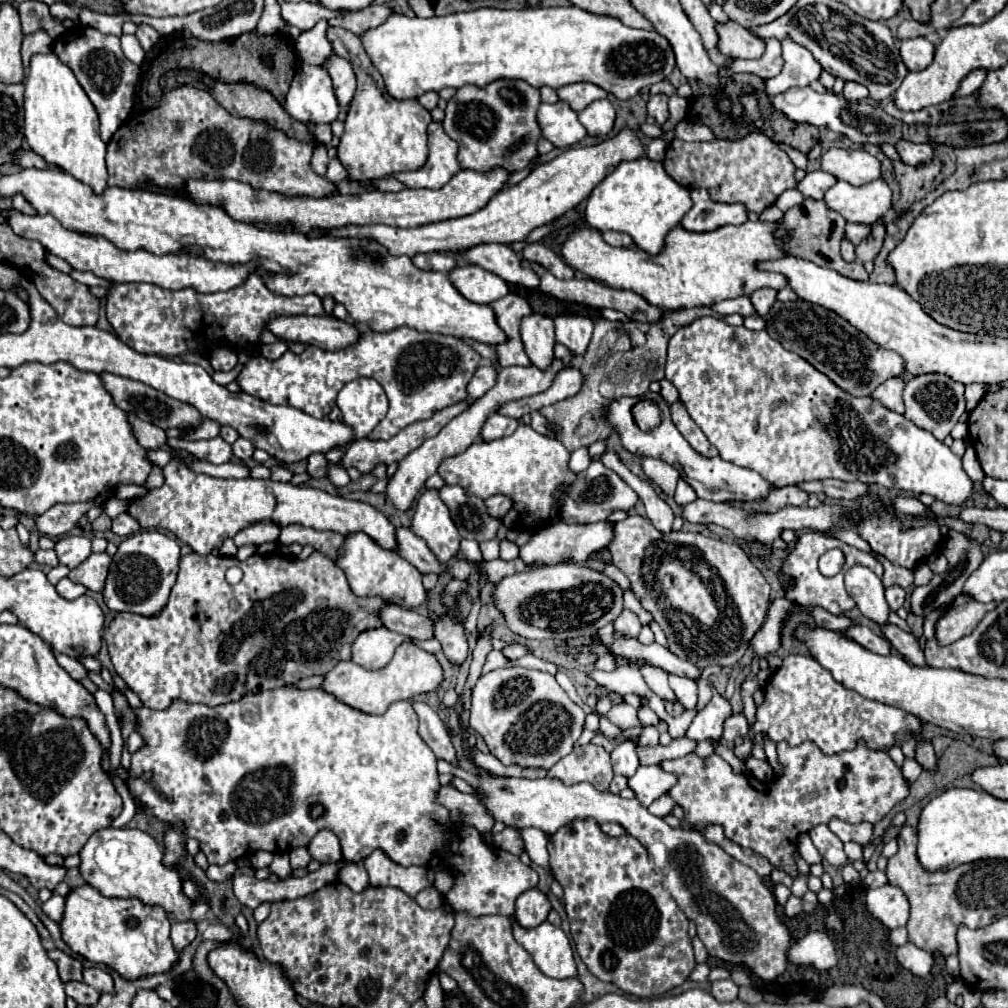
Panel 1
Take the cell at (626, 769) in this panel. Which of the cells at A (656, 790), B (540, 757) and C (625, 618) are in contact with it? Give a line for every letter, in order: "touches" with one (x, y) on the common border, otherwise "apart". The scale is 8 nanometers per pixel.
A: touches (635, 772)
B: apart
C: apart

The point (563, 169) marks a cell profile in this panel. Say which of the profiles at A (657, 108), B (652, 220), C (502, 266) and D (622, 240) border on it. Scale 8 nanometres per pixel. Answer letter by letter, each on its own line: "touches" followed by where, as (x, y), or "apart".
A: apart
B: touches (611, 170)
C: touches (483, 242)
D: apart

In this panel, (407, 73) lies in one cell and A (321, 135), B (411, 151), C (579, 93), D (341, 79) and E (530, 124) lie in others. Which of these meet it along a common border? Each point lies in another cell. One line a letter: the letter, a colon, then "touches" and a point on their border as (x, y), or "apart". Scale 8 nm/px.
A: apart
B: touches (381, 74)
C: touches (585, 81)
D: apart
E: touches (499, 78)

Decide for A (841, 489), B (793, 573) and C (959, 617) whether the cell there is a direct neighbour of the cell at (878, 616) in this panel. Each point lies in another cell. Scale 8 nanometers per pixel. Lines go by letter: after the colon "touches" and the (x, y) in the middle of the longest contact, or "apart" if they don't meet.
A: apart
B: touches (844, 575)
C: apart

